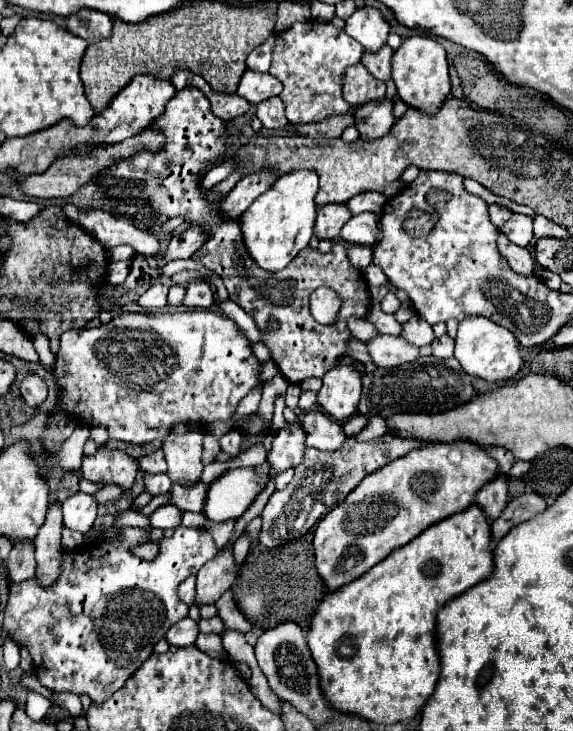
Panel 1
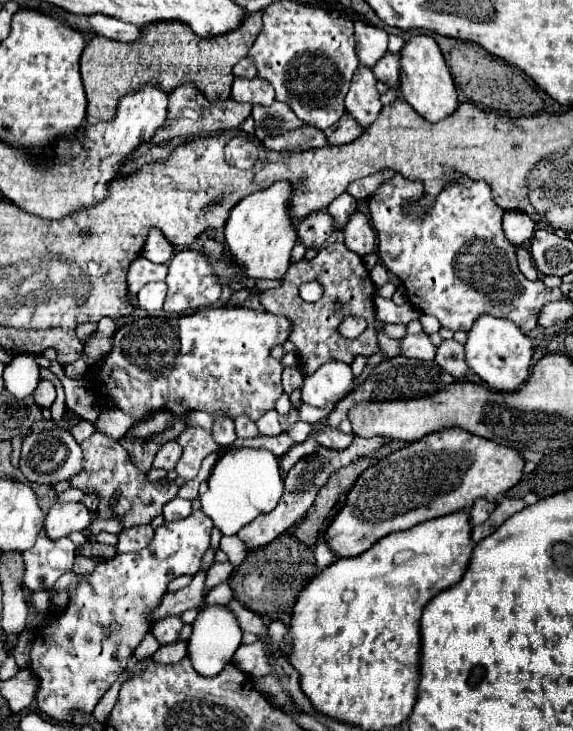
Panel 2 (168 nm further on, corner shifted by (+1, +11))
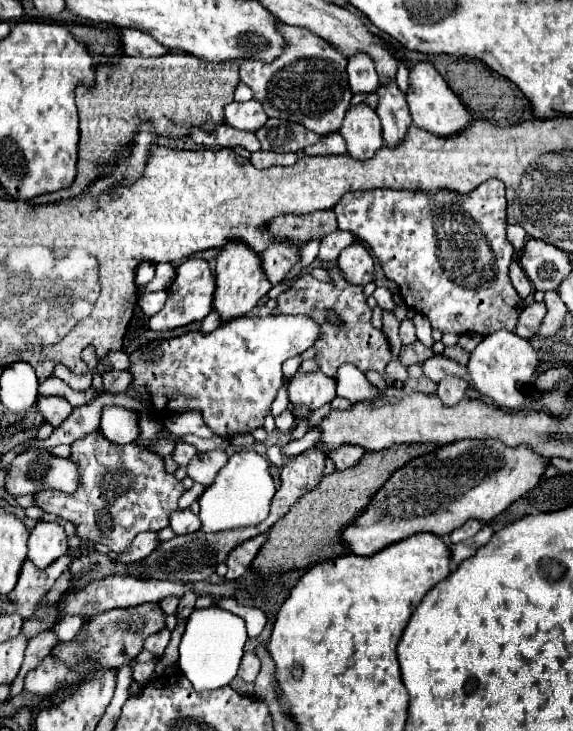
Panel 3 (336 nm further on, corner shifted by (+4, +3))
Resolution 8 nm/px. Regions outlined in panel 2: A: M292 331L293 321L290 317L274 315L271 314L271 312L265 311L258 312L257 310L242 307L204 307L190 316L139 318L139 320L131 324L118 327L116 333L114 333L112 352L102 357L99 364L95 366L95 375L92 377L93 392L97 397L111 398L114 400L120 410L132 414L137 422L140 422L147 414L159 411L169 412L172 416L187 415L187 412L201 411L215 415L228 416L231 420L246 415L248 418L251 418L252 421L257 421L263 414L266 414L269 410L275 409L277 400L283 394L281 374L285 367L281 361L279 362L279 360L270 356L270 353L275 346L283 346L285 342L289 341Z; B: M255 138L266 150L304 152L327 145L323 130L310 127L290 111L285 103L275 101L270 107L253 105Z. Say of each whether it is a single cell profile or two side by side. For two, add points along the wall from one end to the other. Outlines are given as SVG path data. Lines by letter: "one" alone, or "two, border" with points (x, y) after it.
A: one
B: two, border (305, 125), (279, 135), (265, 137), (260, 142)

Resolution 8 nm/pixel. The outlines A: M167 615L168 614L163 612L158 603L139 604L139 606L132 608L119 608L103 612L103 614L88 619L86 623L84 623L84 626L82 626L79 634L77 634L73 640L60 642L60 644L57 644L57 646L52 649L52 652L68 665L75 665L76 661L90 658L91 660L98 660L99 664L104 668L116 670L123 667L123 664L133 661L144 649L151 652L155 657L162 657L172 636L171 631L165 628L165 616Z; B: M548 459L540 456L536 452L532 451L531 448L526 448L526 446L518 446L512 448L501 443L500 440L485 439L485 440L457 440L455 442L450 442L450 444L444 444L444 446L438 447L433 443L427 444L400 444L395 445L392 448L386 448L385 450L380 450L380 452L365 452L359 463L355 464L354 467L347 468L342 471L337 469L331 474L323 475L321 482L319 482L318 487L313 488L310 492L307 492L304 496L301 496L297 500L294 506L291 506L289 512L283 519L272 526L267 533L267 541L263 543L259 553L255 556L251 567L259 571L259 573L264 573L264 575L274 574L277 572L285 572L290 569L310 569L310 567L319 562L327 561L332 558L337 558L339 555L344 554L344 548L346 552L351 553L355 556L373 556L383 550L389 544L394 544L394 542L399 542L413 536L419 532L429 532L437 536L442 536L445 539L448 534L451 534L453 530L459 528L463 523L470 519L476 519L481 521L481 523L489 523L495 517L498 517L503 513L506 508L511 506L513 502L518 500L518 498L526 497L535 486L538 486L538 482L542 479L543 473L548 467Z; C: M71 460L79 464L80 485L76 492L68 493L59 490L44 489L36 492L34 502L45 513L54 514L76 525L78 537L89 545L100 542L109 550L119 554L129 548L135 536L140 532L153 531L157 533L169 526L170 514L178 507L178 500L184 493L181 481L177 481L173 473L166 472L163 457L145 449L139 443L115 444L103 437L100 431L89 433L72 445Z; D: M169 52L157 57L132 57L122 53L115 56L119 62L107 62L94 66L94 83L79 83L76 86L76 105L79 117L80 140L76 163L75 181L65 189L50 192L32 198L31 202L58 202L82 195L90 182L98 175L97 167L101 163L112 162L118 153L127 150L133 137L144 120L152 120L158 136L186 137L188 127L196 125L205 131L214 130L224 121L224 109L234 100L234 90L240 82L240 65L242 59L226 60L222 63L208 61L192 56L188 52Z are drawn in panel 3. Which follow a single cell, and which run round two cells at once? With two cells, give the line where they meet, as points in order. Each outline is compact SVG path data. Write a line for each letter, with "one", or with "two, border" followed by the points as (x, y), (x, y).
A: two, border (164, 628), (153, 633), (144, 642), (143, 649)
B: two, border (438, 447), (409, 459), (370, 496), (363, 511), (342, 530), (340, 538), (344, 547)
C: one
D: one

